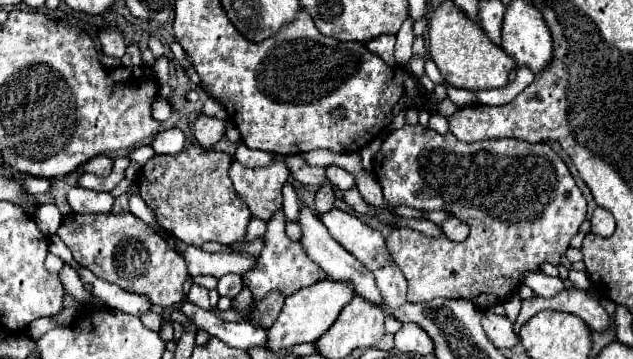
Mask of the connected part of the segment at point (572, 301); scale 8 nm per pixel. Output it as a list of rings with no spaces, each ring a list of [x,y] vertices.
[[[564,288],[554,298],[534,296],[530,300],[522,300],[520,314],[518,314],[516,322],[514,322],[514,332],[518,334],[520,326],[524,322],[528,322],[540,310],[556,310],[556,312],[576,314],[576,316],[580,316],[596,332],[606,330],[608,324],[610,324],[610,318],[606,314],[606,310],[600,306],[600,300],[598,300],[598,296],[594,292],[578,290],[578,288],[570,288],[570,290]]]

